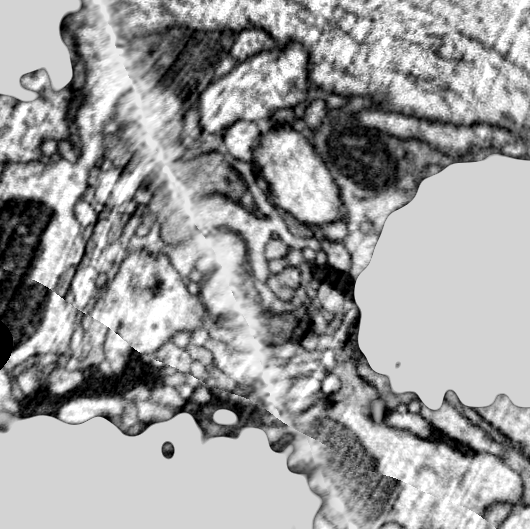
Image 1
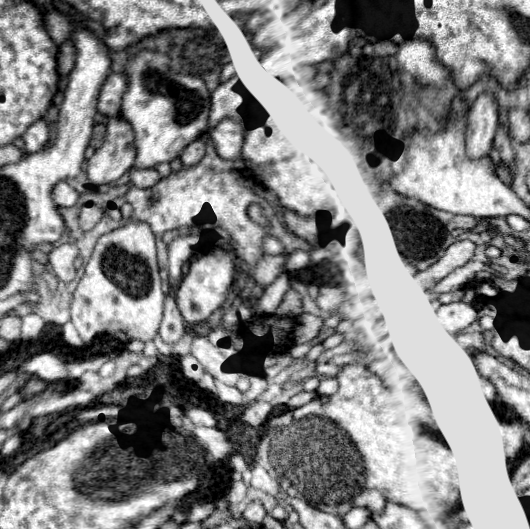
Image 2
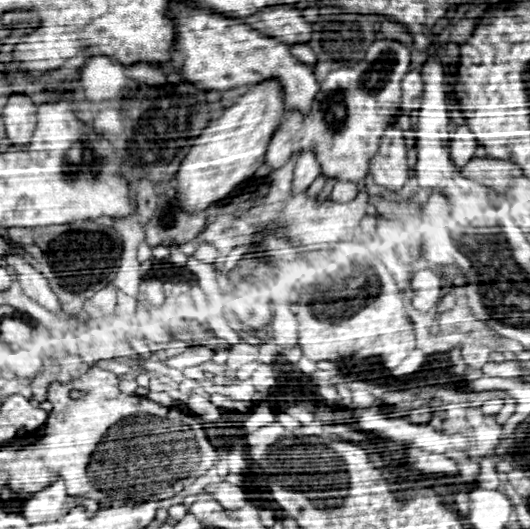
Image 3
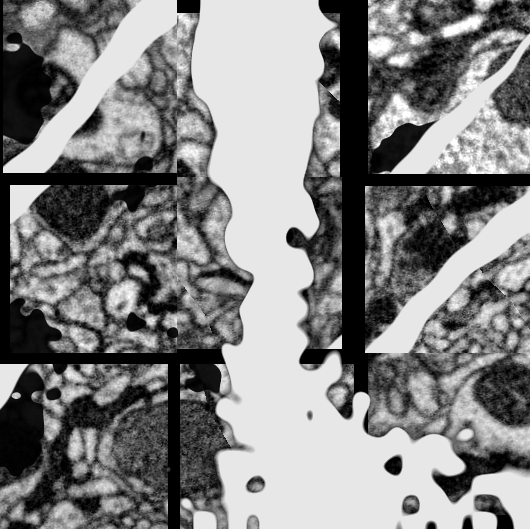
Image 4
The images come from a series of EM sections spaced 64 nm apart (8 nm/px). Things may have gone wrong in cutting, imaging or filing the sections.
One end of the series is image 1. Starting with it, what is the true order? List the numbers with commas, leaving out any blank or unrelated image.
1, 2, 3, 4

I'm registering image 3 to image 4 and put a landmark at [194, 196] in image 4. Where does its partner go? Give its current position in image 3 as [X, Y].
[306, 73]

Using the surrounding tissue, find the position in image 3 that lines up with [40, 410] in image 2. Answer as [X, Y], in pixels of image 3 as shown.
[402, 434]

